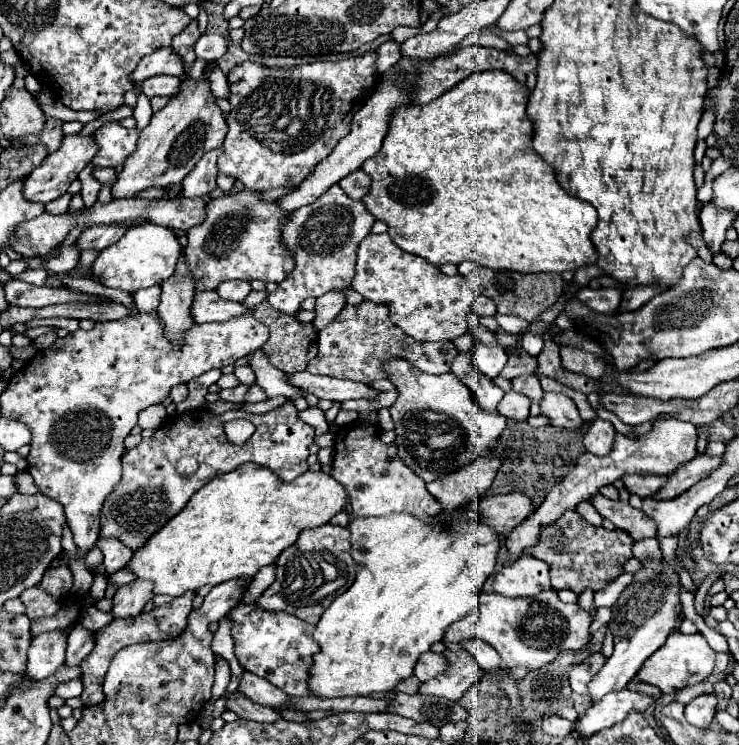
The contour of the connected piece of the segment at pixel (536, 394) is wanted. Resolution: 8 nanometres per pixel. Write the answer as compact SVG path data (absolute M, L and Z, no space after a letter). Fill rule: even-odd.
M521 375L521 377L515 377L515 379L511 379L511 389L529 397L531 401L531 416L536 416L541 413L541 411L539 411L539 399L543 397L543 389L541 389L539 377L535 377L535 375Z

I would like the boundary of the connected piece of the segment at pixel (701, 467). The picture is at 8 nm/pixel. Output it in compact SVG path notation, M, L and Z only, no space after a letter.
M697 455L695 459L679 465L679 469L675 469L675 473L667 475L667 483L663 489L659 489L653 499L661 501L661 499L675 499L681 493L685 493L687 489L691 489L697 481L701 481L703 477L707 477L717 465L719 465L721 457L709 457L709 455Z

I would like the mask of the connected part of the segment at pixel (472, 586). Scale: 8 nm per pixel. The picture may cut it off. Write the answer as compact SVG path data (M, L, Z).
M397 513L397 515L391 515L391 517L369 517L369 519L355 517L349 523L349 531L351 531L351 555L357 563L355 565L355 581L343 595L335 597L333 603L323 611L323 615L321 615L317 627L315 627L315 633L313 633L313 639L317 641L321 651L313 657L307 683L309 683L311 693L315 697L321 697L321 699L369 697L373 693L387 693L387 691L393 691L395 685L401 683L403 679L413 677L413 667L415 667L417 659L423 653L427 653L435 641L443 639L443 635L445 635L445 631L451 623L463 619L469 611L473 611L477 607L477 591L485 583L485 579L493 573L495 557L497 557L497 551L499 551L499 537L493 533L493 529L489 529L487 525L477 523L477 521L471 521L471 523L453 521L449 531L433 531L433 523L421 523L417 517L411 517L407 513Z

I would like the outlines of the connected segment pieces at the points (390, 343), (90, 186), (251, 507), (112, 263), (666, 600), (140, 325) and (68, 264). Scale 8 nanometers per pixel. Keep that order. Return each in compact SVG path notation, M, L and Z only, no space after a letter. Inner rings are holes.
M363 301L359 305L347 303L331 321L331 325L327 325L323 333L319 333L317 349L317 355L307 365L309 373L329 375L335 379L351 379L365 384L385 379L387 373L383 371L383 367L391 359L405 359L419 371L443 375L449 373L451 363L457 357L457 347L453 343L419 343L413 337L407 337L399 327L391 325L385 305L375 305L369 301Z
M91 162L88 163L78 175L82 185L81 196L85 207L91 207L97 201L97 195L101 186L100 182L91 175L93 167L94 165Z
M243 463L235 471L211 479L203 489L199 489L187 507L179 515L171 517L159 531L155 531L143 547L133 551L133 557L125 565L135 579L145 579L153 583L153 595L179 597L185 591L199 591L203 585L219 585L229 579L255 577L261 567L275 563L283 549L293 545L303 529L313 529L329 523L329 519L343 509L347 491L331 475L323 471L307 471L291 483L275 479L275 475L255 463Z
M159 225L129 227L115 245L103 249L97 255L91 267L91 275L95 279L99 277L99 283L105 287L135 293L151 285L161 285L165 279L169 279L175 273L175 265L181 251L183 247L179 243L179 237L169 227L159 227Z
M643 561L643 569L635 573L635 581L625 589L619 601L611 607L613 615L609 629L613 633L615 651L611 659L599 669L599 673L589 681L591 703L599 701L605 693L627 689L641 665L665 643L665 639L677 629L677 607L679 607L679 577L671 565L665 561Z
M141 313L139 317L125 317L125 319L119 319L119 321L107 321L107 323L95 323L95 327L91 331L83 331L83 329L77 329L75 333L69 333L65 337L59 337L51 347L39 351L23 369L19 369L13 379L9 381L9 387L1 393L1 413L9 419L19 419L21 423L25 423L29 429L31 429L31 453L27 457L27 471L31 473L31 477L35 479L35 485L39 487L39 491L55 501L59 501L65 509L65 517L67 517L67 525L71 527L71 533L73 533L73 541L75 541L75 547L79 551L81 557L85 557L93 545L97 543L99 539L99 515L101 515L101 509L103 509L103 503L107 499L107 493L111 493L115 489L115 485L121 481L121 457L125 453L125 447L123 447L123 441L125 437L131 433L131 429L137 425L137 413L147 409L149 405L155 405L155 403L163 403L167 397L169 397L169 391L171 387L179 385L179 383L189 383L193 377L199 377L203 373L207 373L209 369L221 369L225 365L233 365L237 359L249 355L251 351L263 347L263 343L267 341L269 333L267 333L267 327L263 327L259 321L253 319L251 313L245 313L243 317L235 317L235 321L225 321L225 323L203 323L203 325L193 325L189 331L187 331L187 337L183 339L183 345L179 349L173 349L173 345L163 337L163 325L159 325L159 319L155 317L155 313L147 315L147 313Z
M63 245L63 249L59 251L59 257L29 259L27 269L45 269L45 271L53 271L53 273L67 273L77 265L77 261L79 261L79 251L73 245Z

